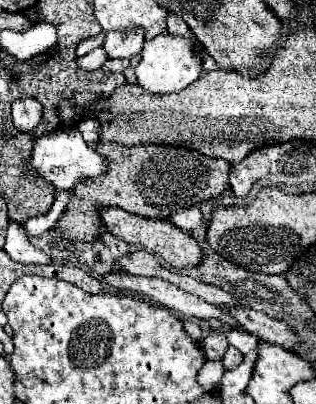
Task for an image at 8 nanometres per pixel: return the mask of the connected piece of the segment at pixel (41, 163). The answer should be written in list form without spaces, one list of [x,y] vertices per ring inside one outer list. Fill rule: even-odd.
[[[71,126],[71,128],[57,128],[53,132],[47,132],[41,138],[37,138],[33,142],[33,150],[31,150],[31,158],[29,158],[27,166],[29,166],[29,170],[33,174],[37,174],[45,182],[53,184],[57,192],[71,190],[77,182],[81,182],[85,178],[99,176],[99,174],[103,174],[107,170],[105,158],[101,158],[95,152],[95,148],[85,144],[85,140],[81,138],[79,130],[75,130],[75,126]]]

